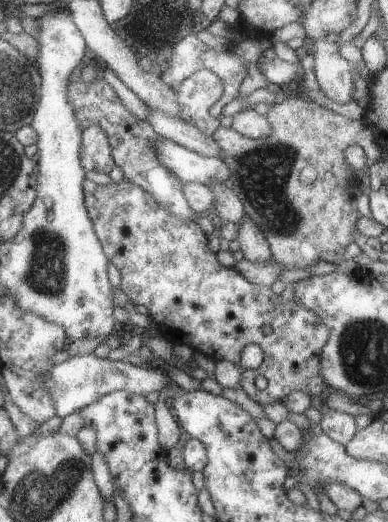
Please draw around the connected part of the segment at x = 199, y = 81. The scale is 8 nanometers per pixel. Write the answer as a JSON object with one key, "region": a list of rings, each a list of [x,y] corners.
{"region":[[[206,69],[197,70],[174,89],[177,94],[178,116],[202,133],[212,137],[219,129],[219,122],[210,110],[223,94],[221,80]]]}

